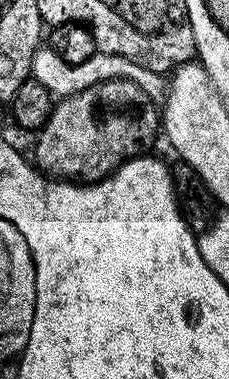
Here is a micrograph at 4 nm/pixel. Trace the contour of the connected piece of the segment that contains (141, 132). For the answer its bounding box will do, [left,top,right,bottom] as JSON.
[35,80,162,182]

